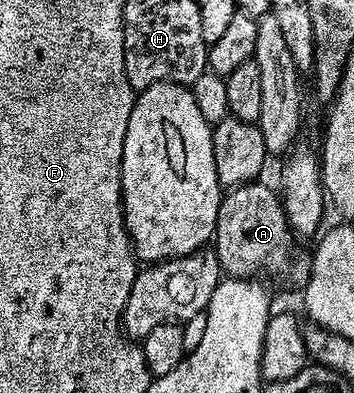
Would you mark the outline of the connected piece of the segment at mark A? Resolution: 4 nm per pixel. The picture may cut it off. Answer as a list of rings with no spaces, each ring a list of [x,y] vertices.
[[[263,181],[243,183],[240,187],[232,187],[220,198],[217,209],[217,225],[213,250],[219,270],[224,276],[232,279],[250,279],[258,276],[258,271],[263,275],[280,275],[287,283],[305,285],[310,280],[311,262],[308,252],[295,251],[296,236],[291,230],[291,223],[283,212],[283,201],[278,190],[266,187]]]

